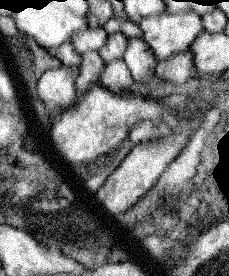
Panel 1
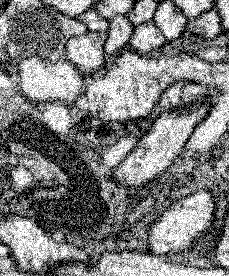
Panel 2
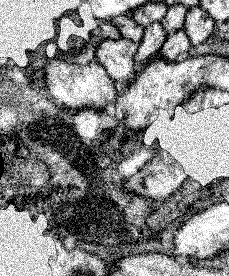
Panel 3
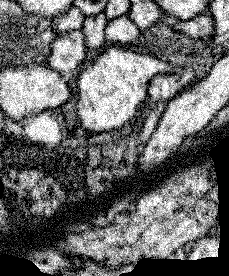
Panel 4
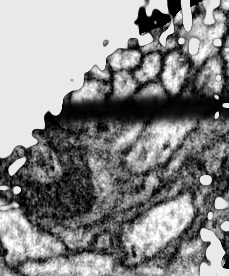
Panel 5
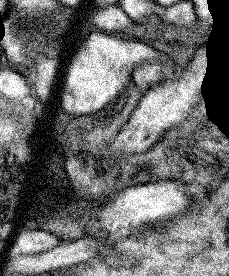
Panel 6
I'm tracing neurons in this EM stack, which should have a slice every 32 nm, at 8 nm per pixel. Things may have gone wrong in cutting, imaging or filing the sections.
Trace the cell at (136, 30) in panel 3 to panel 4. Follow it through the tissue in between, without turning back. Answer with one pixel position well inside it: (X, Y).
(75, 20)

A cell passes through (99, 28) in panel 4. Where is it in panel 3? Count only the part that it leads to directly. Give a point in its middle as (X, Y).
(153, 40)

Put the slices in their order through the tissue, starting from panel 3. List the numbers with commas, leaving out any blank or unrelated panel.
3, 2, 1, 5, 6, 4

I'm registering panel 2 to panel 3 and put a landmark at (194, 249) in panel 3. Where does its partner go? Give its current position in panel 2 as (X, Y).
(175, 245)

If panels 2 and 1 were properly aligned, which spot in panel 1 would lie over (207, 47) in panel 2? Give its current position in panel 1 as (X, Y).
(174, 94)

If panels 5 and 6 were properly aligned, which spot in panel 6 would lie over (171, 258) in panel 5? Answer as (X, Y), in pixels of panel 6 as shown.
(161, 238)

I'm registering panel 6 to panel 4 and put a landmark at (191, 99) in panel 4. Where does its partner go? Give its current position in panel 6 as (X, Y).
(173, 85)

